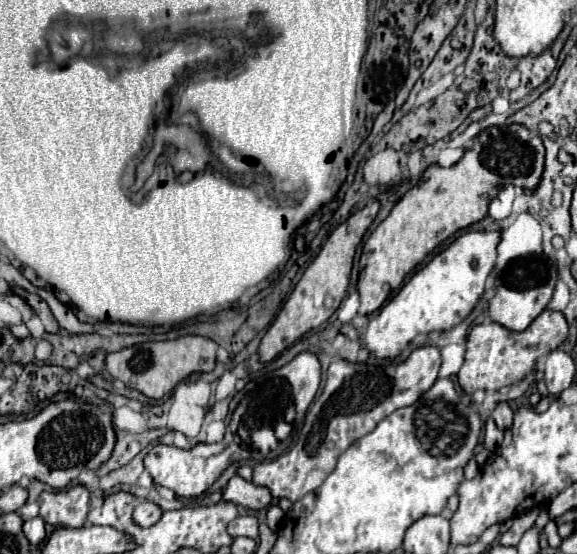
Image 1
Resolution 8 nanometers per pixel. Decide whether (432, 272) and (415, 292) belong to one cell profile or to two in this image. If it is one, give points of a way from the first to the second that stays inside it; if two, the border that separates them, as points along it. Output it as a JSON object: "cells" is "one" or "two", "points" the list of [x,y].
{"cells":"one","points":[[422,282]]}

